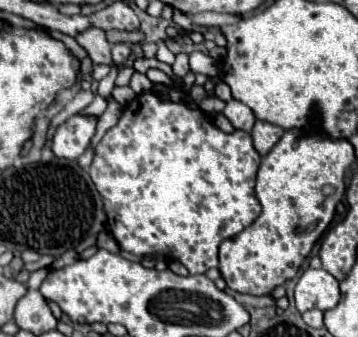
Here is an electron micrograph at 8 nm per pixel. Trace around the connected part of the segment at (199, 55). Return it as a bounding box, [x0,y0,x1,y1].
[190,52,220,78]

